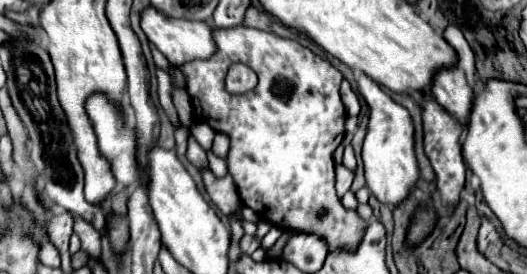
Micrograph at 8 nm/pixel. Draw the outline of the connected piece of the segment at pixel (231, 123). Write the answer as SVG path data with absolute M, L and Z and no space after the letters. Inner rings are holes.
M240 25L240 27L230 27L230 29L214 29L214 37L216 37L216 45L218 45L218 53L214 53L208 61L192 61L188 65L182 65L180 69L184 71L186 75L186 83L188 83L188 93L192 97L192 103L194 103L194 123L208 123L214 131L220 131L220 133L226 133L230 138L230 152L227 158L228 173L234 179L234 185L236 185L236 191L240 195L240 201L250 207L252 211L256 211L256 215L264 221L272 221L272 225L280 227L282 231L296 231L296 233L312 233L312 235L318 235L326 241L328 245L328 253L334 253L334 251L350 251L354 253L364 237L364 231L368 227L368 223L358 217L356 209L346 209L336 191L334 191L334 159L332 159L332 153L336 151L336 147L342 143L344 139L344 121L346 121L346 109L340 101L340 81L342 81L342 73L328 61L328 59L322 59L318 57L316 53L312 53L308 47L302 47L300 43L292 41L292 39L284 39L276 33L270 33L270 31L262 31L262 29L254 29L254 27L246 27L246 25ZM230 63L244 63L248 65L250 69L256 71L258 75L258 85L244 93L244 95L230 95L226 93L224 89L224 75L230 67ZM320 209L326 209L326 215L318 217L318 211Z

